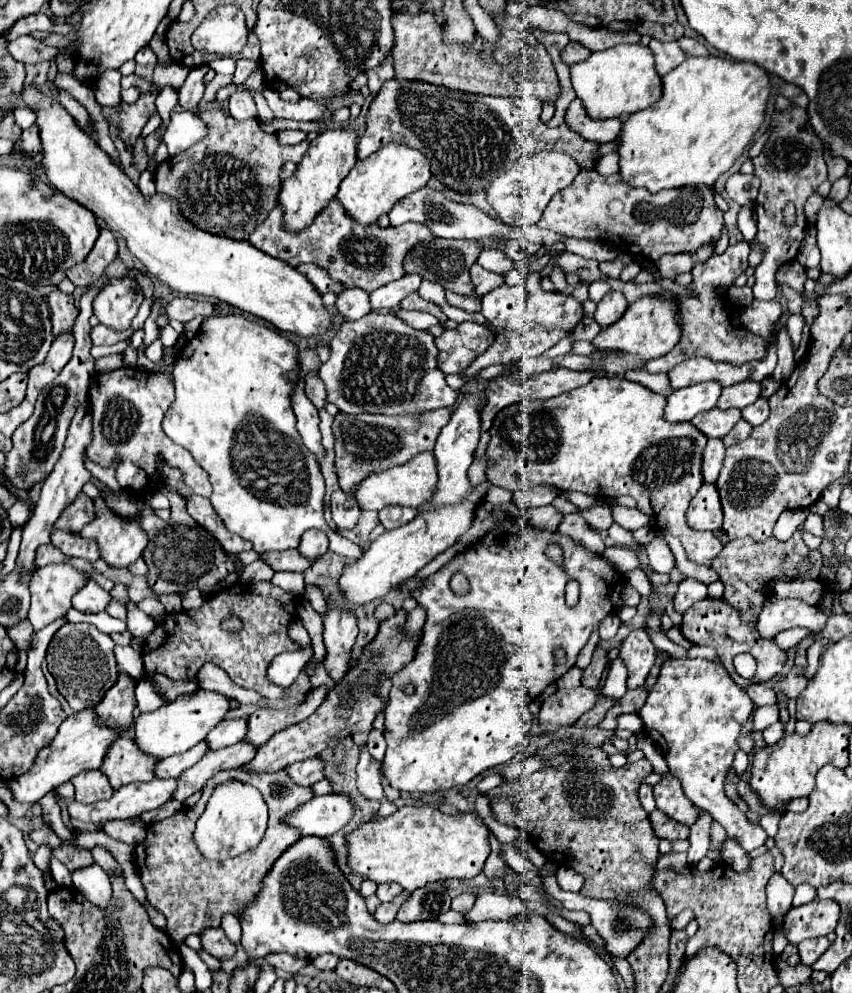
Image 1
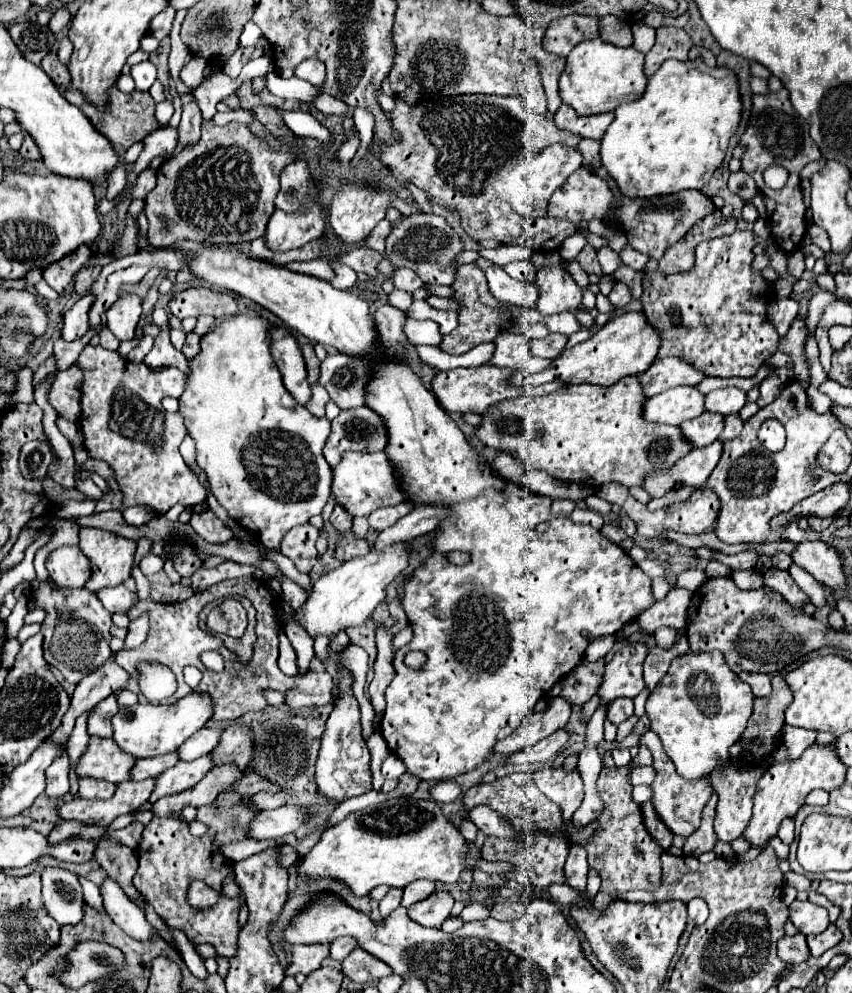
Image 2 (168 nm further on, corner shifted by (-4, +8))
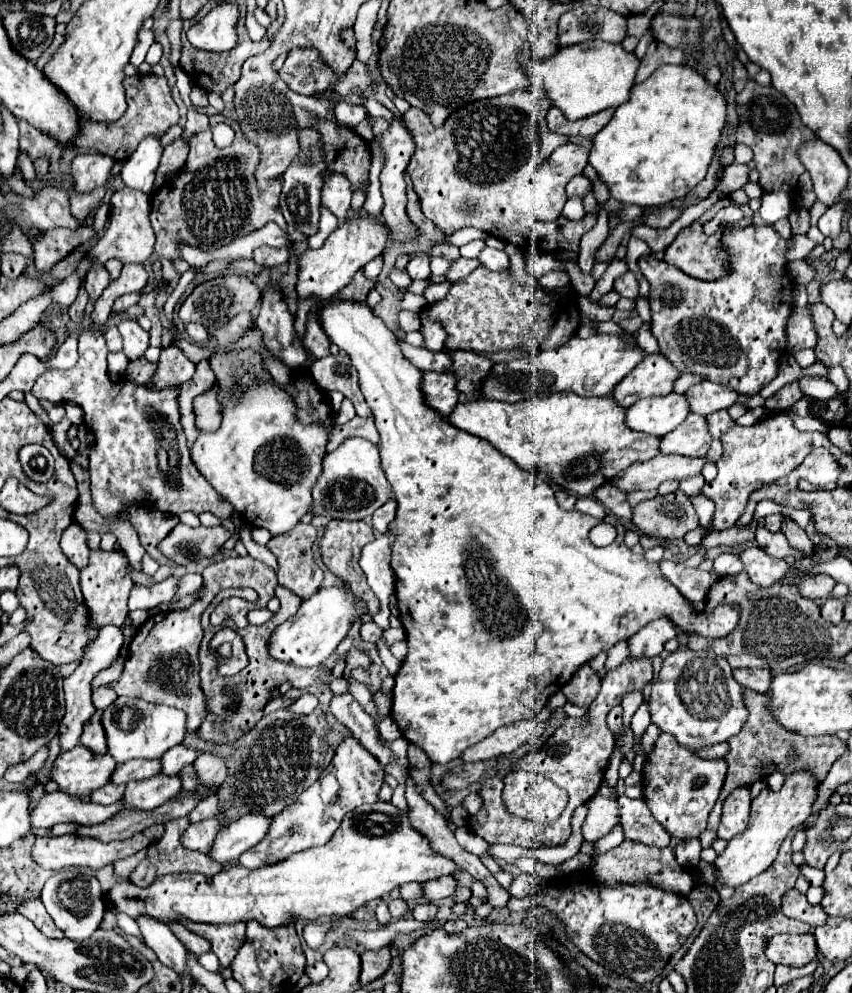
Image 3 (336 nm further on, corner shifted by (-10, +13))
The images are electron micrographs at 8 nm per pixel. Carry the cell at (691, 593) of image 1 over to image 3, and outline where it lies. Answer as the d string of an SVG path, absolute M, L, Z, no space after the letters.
M659 618L655 622L649 622L643 630L633 634L627 644L629 644L629 658L655 658L663 652L663 646L667 640L675 638L677 630L667 622L667 618Z

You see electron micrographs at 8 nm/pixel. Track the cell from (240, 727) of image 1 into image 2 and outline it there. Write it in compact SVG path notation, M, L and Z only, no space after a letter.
M203 727L201 731L197 731L195 735L191 735L189 741L185 741L179 747L179 755L183 761L191 761L197 759L205 753L211 753L215 749L215 745L221 739L221 729L213 729L213 727Z

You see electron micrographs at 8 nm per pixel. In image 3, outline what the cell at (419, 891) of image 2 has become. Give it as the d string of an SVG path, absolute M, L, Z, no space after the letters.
M451 874L451 876L437 878L437 880L427 880L427 882L423 882L425 898L427 898L429 902L435 902L435 900L453 896L455 888L457 888L457 878L455 878L453 874Z

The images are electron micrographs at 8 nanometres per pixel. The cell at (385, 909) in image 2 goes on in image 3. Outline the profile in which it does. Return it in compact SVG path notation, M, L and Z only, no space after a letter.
M391 900L389 902L389 912L391 912L391 916L393 916L393 920L397 920L397 918L403 918L405 914L407 914L407 910L409 910L409 906L407 906L407 902L405 900Z

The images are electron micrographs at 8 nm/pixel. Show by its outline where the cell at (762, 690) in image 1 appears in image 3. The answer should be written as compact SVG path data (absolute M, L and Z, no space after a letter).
M767 668L733 670L733 678L735 678L743 688L751 688L751 690L755 690L755 692L759 692L759 690L767 692L767 686L771 684L771 670L767 670Z

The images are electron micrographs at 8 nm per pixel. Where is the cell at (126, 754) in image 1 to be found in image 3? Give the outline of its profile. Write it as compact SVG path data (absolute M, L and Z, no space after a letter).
M77 744L71 750L63 750L55 758L49 778L57 782L61 792L73 798L85 798L93 790L111 782L115 766L117 762L109 754L97 756Z

